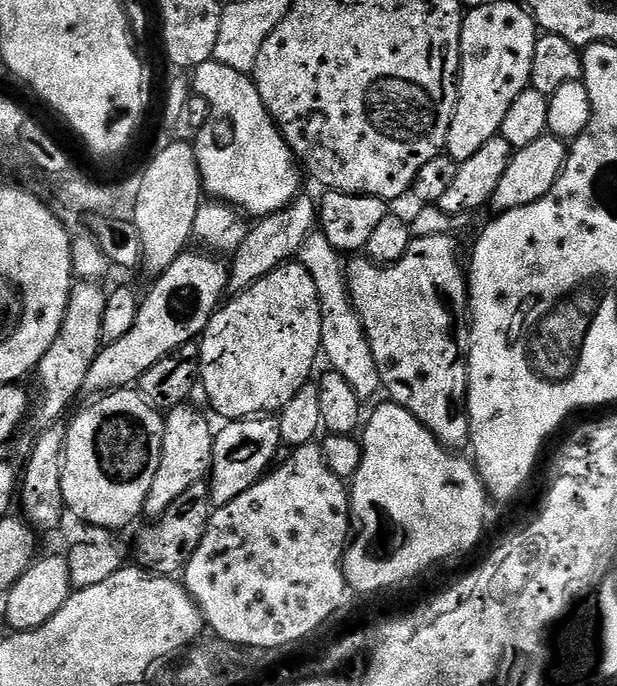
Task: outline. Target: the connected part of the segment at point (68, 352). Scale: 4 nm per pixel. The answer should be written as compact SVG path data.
M96 282L73 283L62 330L58 338L54 338L54 346L50 346L50 350L46 350L40 359L40 393L34 396L34 420L36 416L40 426L52 426L60 422L64 411L75 402L76 395L79 397L84 391L86 374L90 374L90 366L94 366L94 358L102 347L102 318L106 314L109 293L103 292L100 287Z

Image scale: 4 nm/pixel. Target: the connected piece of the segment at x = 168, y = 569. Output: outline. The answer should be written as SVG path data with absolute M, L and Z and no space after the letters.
M203 479L194 482L194 486L190 486L190 490L182 494L182 498L174 498L174 502L165 510L159 522L149 523L152 524L149 528L144 528L137 534L135 563L158 576L175 577L183 573L194 550L198 550L198 542L202 542L202 534L206 534L206 526L213 511L209 481Z

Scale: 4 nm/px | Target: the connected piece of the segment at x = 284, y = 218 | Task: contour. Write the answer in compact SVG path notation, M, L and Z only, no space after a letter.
M307 194L292 200L282 211L261 217L250 229L242 245L233 253L228 275L229 291L239 294L254 282L285 263L289 263L298 253L305 238L318 228L318 204Z

